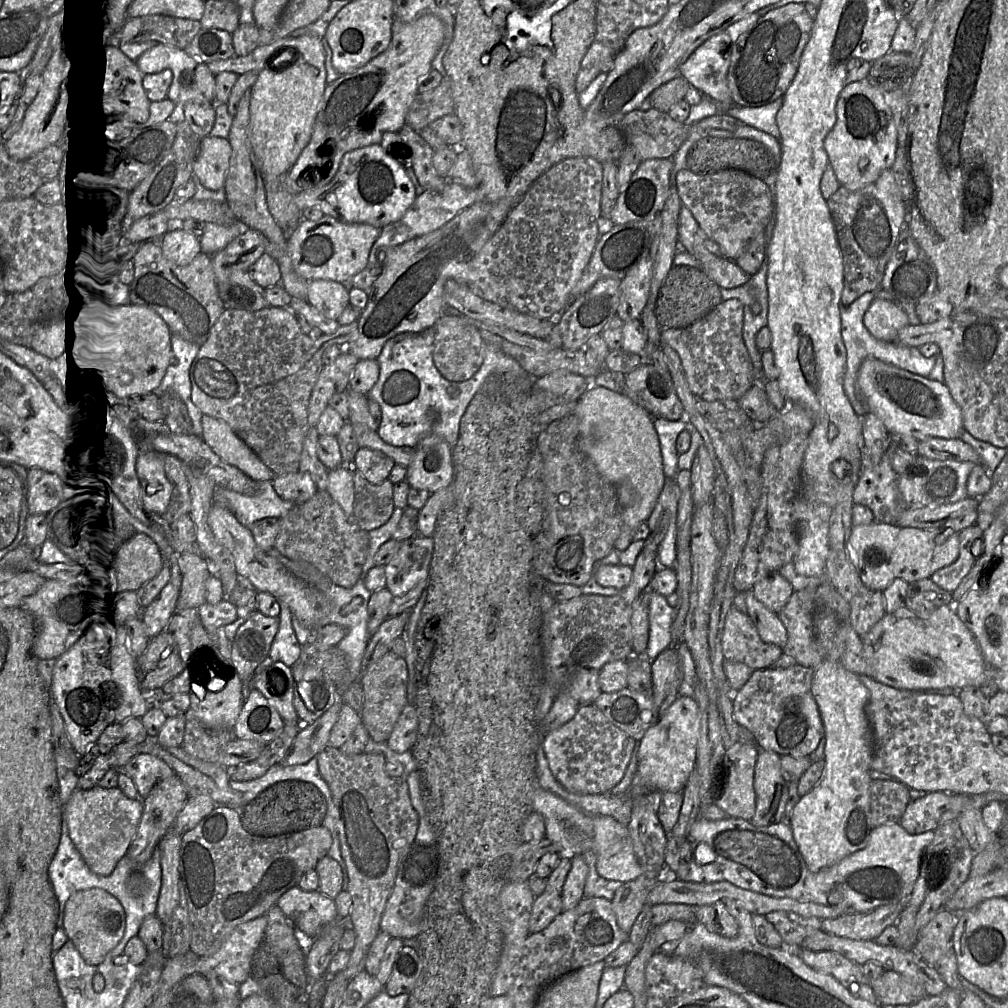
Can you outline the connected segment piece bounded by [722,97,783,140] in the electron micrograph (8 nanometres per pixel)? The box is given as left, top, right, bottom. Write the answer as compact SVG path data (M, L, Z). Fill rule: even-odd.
M781 97L765 106L750 108L734 105L722 112L779 140L780 132L776 124L776 115L782 103L783 98Z

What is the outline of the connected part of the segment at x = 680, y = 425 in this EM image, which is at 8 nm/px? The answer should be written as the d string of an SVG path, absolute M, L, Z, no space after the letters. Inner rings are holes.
M653 417L653 425L659 438L663 472L666 477L674 477L679 471L676 439L690 425L686 419L670 421L660 417Z

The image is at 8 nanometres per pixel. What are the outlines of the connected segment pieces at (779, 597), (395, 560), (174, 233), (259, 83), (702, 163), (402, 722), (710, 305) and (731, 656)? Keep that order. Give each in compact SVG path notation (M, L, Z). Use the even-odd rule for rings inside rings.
M778 571L756 582L751 591L757 600L776 613L780 612L794 592L791 584Z
M417 534L401 541L397 554L384 566L386 588L394 597L406 594L416 584L428 579L433 550L432 537Z
M182 228L168 231L159 243L164 257L178 266L188 265L202 252L200 238Z
M311 33L289 36L287 38L290 38L288 43L285 43L285 46L282 45L278 49L291 48L296 51L295 55L282 70L273 71L269 68L264 68L259 71L258 78L251 88L252 98L248 135L266 190L267 184L280 183L282 181L282 178L294 165L303 149L309 143L318 108L327 87L326 54L322 39Z
M702 136L693 144L687 155L686 169L698 175L708 175L721 170L739 170L768 182L771 194L775 192L778 175L777 163L771 151L762 143L746 138Z
M408 703L401 712L389 739L386 741L387 746L396 753L410 751L417 738L418 725L415 706Z
M673 265L659 290L655 317L660 330L685 328L703 318L719 305L721 288L701 268Z
M731 607L726 615L721 639L725 660L744 663L753 670L771 667L783 648L765 643L747 613Z

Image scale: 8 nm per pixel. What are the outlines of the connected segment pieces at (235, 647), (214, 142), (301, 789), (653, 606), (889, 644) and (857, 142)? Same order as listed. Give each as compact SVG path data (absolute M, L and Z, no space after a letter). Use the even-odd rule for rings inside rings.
M252 612L238 628L232 642L230 663L243 682L254 676L254 670L270 652L279 631L278 617Z
M204 136L193 164L193 175L210 190L224 189L231 157L228 138Z
M289 780L270 786L258 794L252 802L244 805L239 810L243 827L254 836L274 837L282 834L290 834L321 826L327 812L327 803L321 791L311 782L303 780Z
M650 592L648 597L649 639L645 657L654 660L665 649L673 645L671 627L675 617L666 597Z
M954 604L940 606L926 619L919 618L902 606L892 613L886 613L867 633L860 636L860 639L867 663L867 676L896 689L983 687L990 679L990 669L974 635L958 617Z
M868 80L845 85L836 103L836 122L824 139L829 165L841 185L858 190L874 183L896 159L898 135L885 93Z

